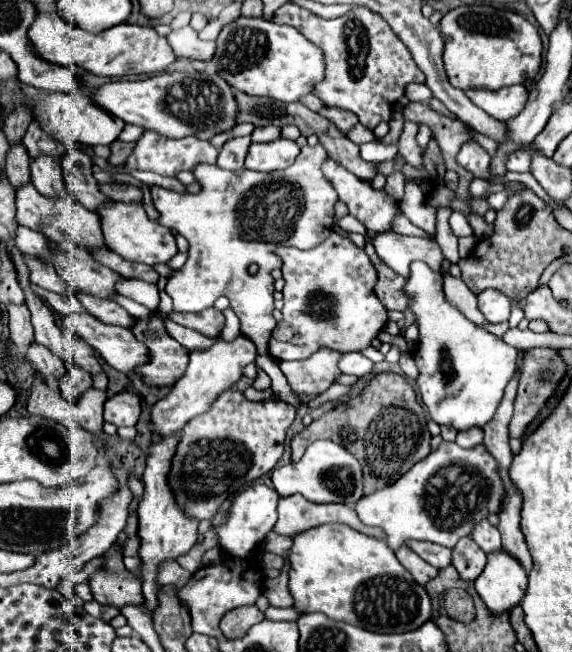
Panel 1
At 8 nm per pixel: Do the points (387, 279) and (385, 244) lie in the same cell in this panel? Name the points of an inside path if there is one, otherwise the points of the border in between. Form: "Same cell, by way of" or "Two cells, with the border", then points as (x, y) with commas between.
Two cells, with the border (372, 234), (371, 243), (374, 245), (379, 259), (386, 266), (394, 270), (394, 272), (405, 277)

